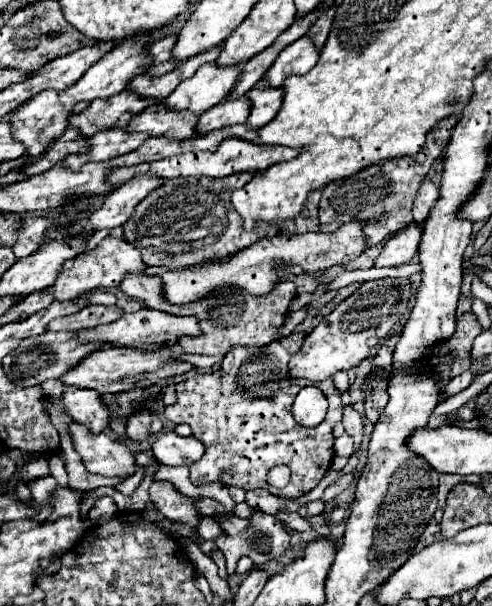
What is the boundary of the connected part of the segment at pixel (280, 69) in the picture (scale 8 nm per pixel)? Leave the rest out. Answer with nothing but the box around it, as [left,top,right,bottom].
[265,36,319,88]

